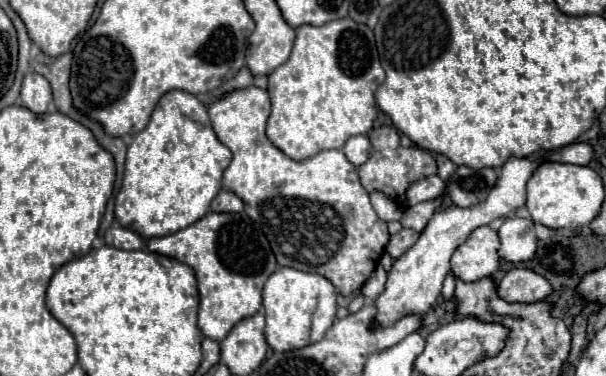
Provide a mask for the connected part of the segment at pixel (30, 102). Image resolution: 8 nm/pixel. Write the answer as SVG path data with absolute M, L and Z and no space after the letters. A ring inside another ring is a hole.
M30 71L30 73L24 77L20 97L22 97L22 105L28 107L30 111L34 111L34 113L46 113L48 103L52 101L50 83L48 83L46 77L42 77L40 73Z

